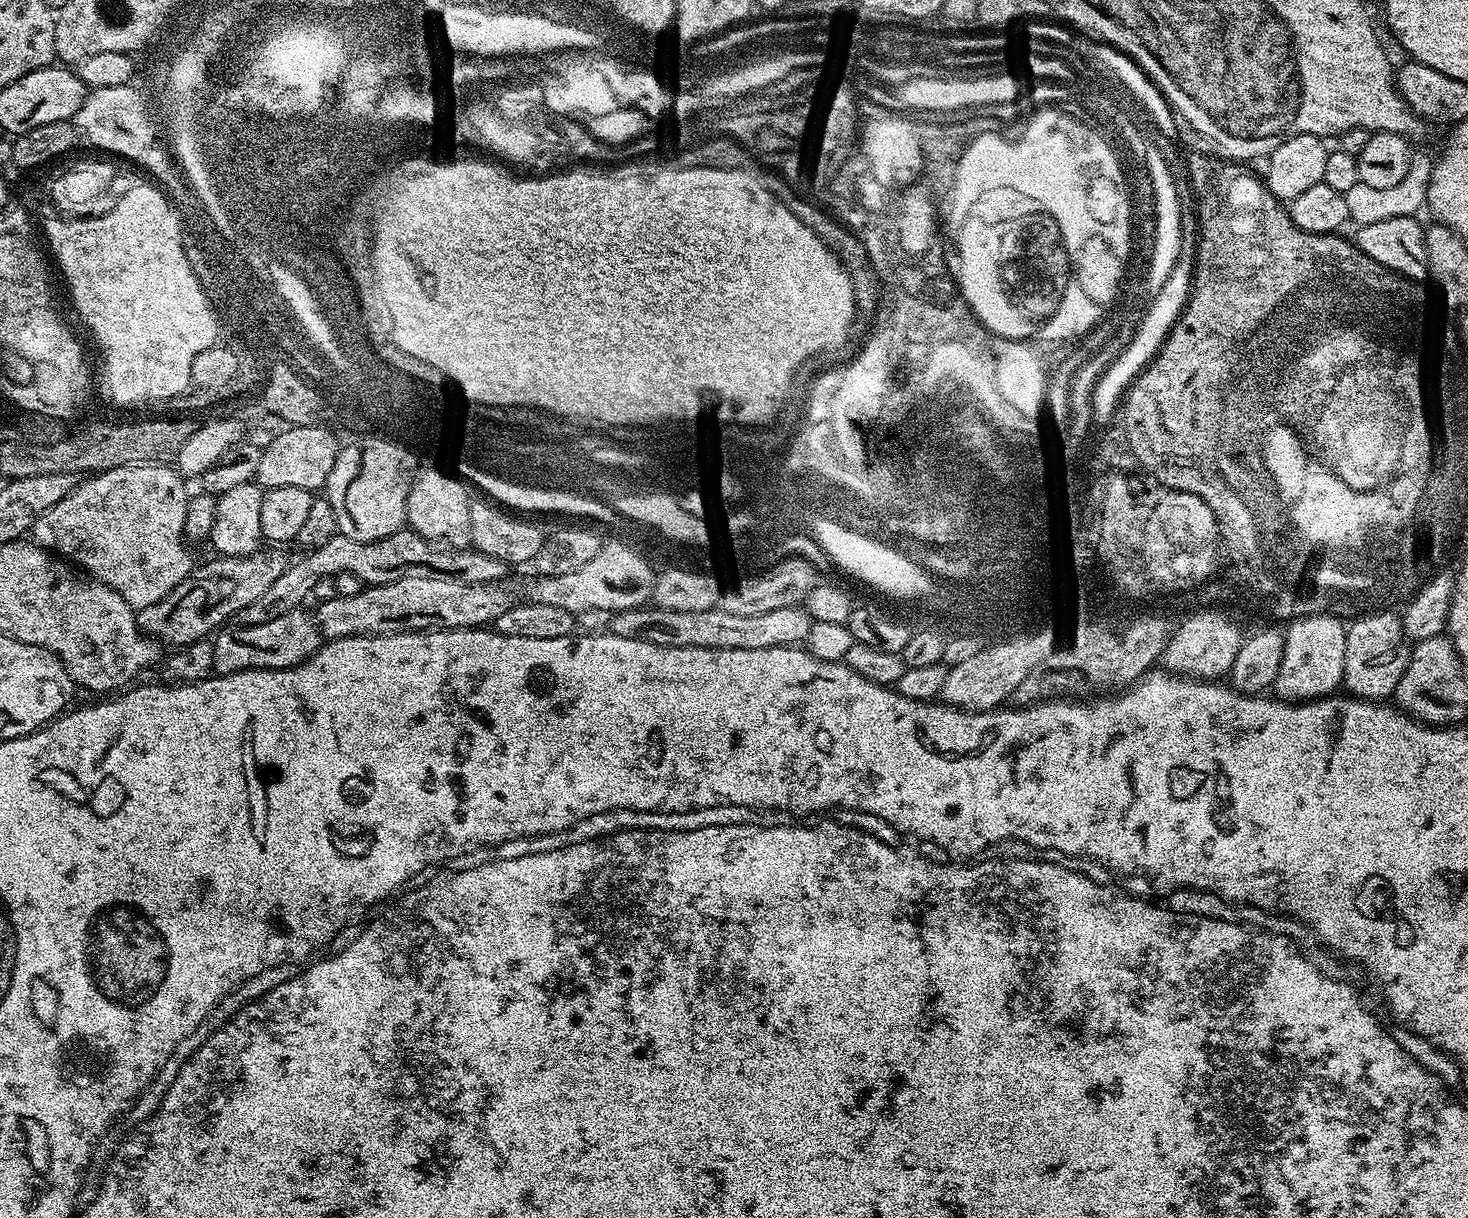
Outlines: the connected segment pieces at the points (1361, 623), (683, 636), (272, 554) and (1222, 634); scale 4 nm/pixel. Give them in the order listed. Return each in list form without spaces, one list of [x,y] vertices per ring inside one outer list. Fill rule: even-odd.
[[[1395,611],[1374,612],[1347,625],[1343,687],[1358,700],[1384,702],[1395,693],[1410,659],[1403,619]]]
[[[645,606],[625,612],[613,612],[610,620],[611,632],[622,638],[638,638],[642,642],[654,642],[654,646],[714,650],[766,650],[800,646],[807,641],[814,623],[807,608],[803,606],[771,610],[757,615],[728,614],[719,606],[691,612]]]
[[[264,546],[249,554],[249,556],[222,556],[217,555],[216,560],[208,560],[204,565],[193,567],[192,572],[166,598],[154,602],[154,606],[146,606],[136,612],[136,624],[141,633],[147,634],[153,641],[167,646],[183,646],[198,643],[199,640],[211,637],[217,630],[225,627],[228,620],[239,615],[250,602],[262,598],[262,594],[282,574],[286,574],[290,563],[290,556],[284,553],[285,549],[280,546]]]
[[[1196,612],[1188,616],[1168,637],[1162,664],[1167,671],[1197,680],[1219,681],[1231,673],[1242,643],[1240,628],[1224,612]]]

